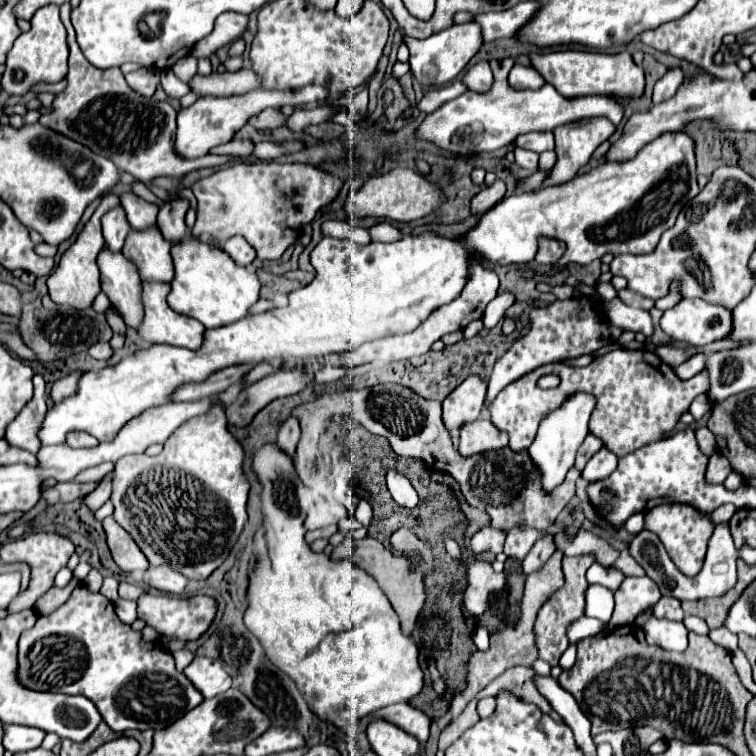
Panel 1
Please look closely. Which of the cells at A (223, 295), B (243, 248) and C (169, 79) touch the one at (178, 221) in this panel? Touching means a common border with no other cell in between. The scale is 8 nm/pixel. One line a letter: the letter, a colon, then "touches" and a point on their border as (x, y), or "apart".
A: touches (180, 242)
B: apart
C: apart

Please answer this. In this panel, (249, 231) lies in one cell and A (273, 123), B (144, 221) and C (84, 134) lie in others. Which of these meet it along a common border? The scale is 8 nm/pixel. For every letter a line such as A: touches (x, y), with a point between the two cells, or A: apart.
A: apart
B: apart
C: touches (222, 166)

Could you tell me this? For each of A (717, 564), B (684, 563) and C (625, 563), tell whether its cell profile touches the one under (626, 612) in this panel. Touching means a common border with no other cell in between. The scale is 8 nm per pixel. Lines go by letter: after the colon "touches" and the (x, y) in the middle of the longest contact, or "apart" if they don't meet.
A: touches (655, 582)
B: apart
C: touches (635, 576)

